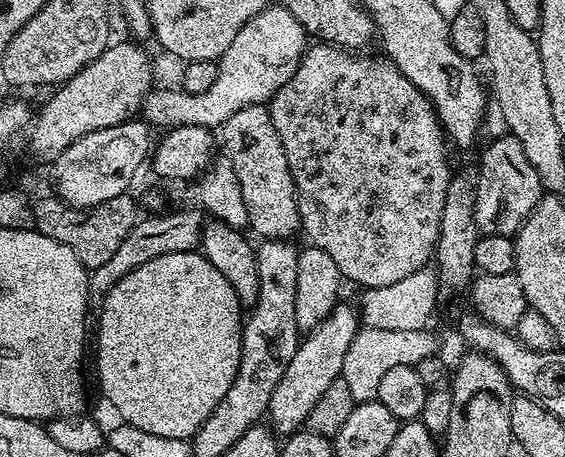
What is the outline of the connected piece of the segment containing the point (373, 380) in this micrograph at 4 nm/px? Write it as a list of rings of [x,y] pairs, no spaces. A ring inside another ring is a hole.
[[[361,327],[355,338],[348,344],[342,362],[341,377],[350,386],[350,394],[357,402],[374,400],[378,394],[378,382],[382,382],[390,366],[403,364],[417,365],[423,359],[437,355],[436,336],[432,330],[378,330]]]

